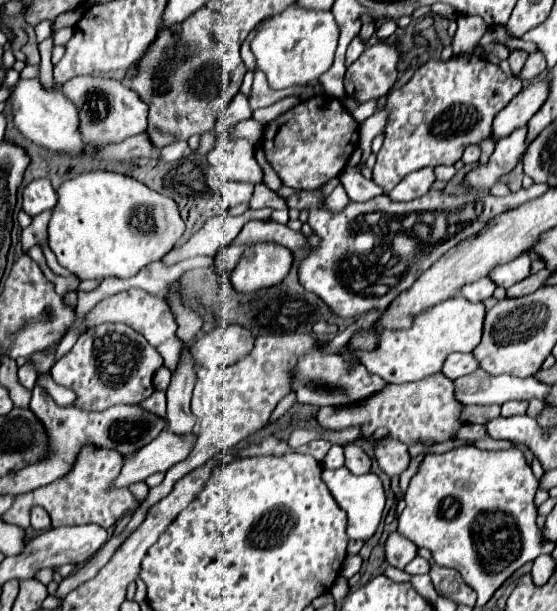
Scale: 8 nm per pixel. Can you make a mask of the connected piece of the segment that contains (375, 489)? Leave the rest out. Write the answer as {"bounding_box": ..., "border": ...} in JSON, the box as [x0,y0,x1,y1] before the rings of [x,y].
{"bounding_box":[321,466,385,540],"border":[[[345,466],[337,468],[337,470],[323,468],[321,480],[329,488],[329,492],[335,498],[335,502],[339,504],[339,508],[345,510],[345,514],[347,514],[347,536],[351,540],[369,540],[375,534],[379,520],[383,516],[383,510],[385,510],[385,492],[383,492],[381,480],[371,472],[363,474],[363,476],[353,476]]]}

